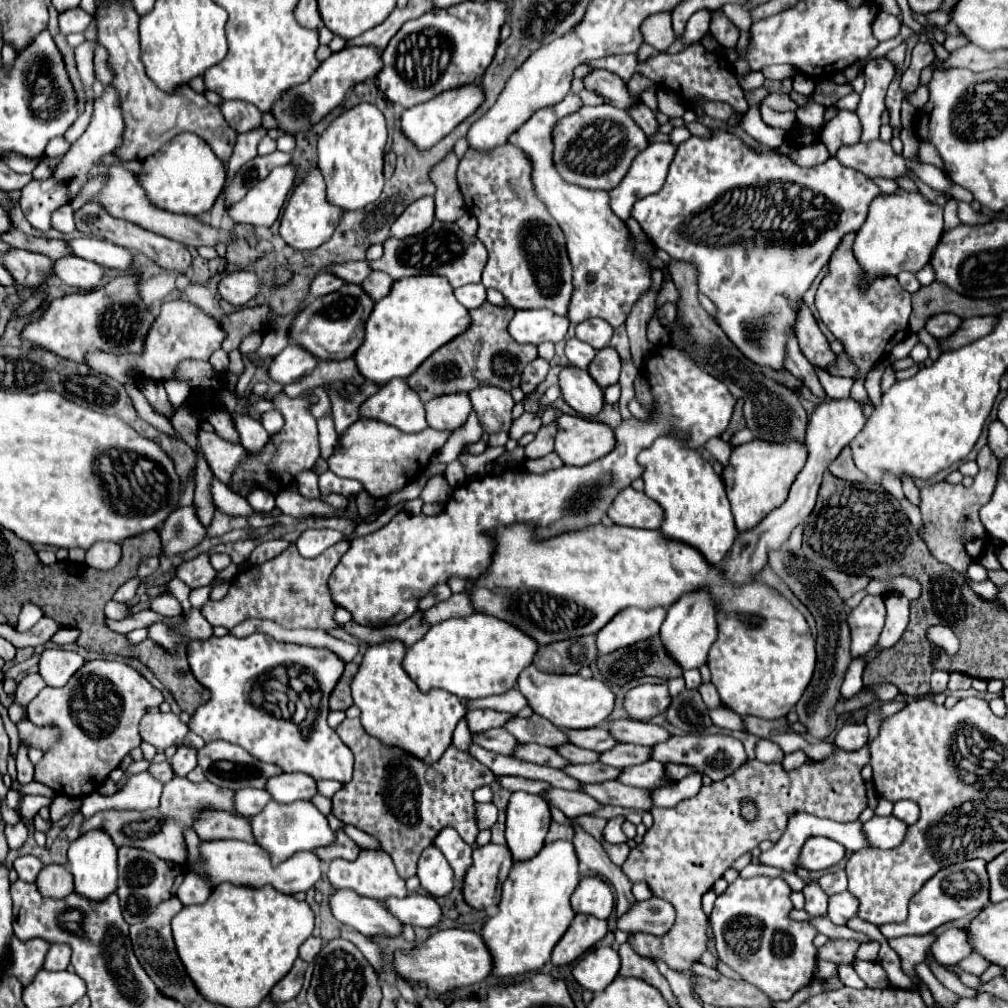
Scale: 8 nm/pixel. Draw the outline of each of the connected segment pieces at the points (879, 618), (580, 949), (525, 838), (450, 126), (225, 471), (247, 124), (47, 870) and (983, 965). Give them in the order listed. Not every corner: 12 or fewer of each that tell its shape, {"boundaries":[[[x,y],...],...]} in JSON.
{"boundaries":[[[867,595],[851,613],[851,657],[883,631],[883,597]],[[575,915],[551,961],[567,965],[607,935],[605,919]],[[515,791],[507,847],[515,861],[537,855],[549,831],[545,799]],[[481,83],[405,109],[403,133],[429,149],[485,101]],[[199,429],[199,443],[213,475],[227,485],[245,447]],[[225,101],[221,113],[241,135],[263,125],[251,103]],[[47,865],[35,885],[43,897],[73,893],[73,875],[65,865]],[[971,953],[959,963],[961,969],[981,975],[991,963]]]}

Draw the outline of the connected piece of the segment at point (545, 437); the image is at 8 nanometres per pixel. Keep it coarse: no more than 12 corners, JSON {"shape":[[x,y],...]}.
{"shape":[[555,423],[537,431],[525,447],[525,459],[541,459],[553,451]]}

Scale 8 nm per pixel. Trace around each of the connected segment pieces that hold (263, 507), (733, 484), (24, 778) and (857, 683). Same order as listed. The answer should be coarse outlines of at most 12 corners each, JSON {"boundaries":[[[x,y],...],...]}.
{"boundaries":[[[255,489],[247,497],[255,511],[271,513],[275,497],[265,489]],[[801,441],[737,445],[723,471],[737,531],[787,499]],[[25,745],[17,751],[17,781],[33,781],[33,763]],[[853,659],[847,669],[843,697],[853,697],[863,687],[865,659]]]}

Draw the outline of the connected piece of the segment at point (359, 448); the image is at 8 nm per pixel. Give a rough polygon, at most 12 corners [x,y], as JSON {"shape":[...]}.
{"shape":[[375,419],[327,459],[375,499],[401,491],[451,433],[409,435]]}

